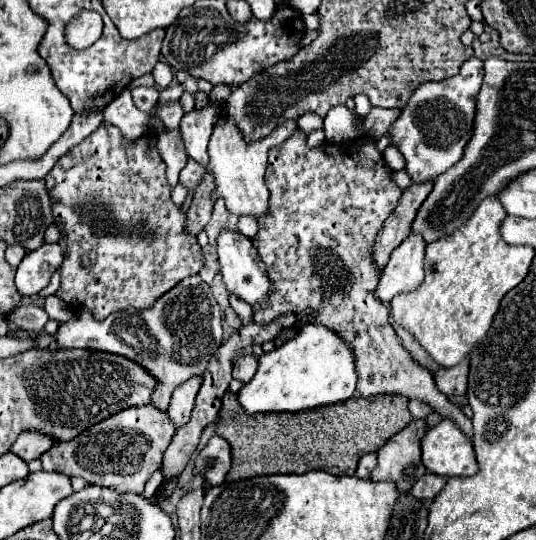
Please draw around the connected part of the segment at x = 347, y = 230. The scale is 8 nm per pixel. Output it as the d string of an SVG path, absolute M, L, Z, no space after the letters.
M296 130L288 140L284 140L282 144L278 144L278 146L274 146L274 148L270 150L268 168L266 168L266 178L264 178L264 180L266 180L266 186L268 186L268 190L270 190L268 214L258 220L258 228L260 228L260 230L258 230L258 234L254 236L252 244L254 244L254 248L258 250L260 260L266 264L266 272L268 272L268 278L270 278L270 282L272 282L272 288L270 288L270 298L268 298L268 302L266 302L266 304L258 304L258 306L252 308L252 318L254 318L254 322L258 322L258 324L270 324L270 320L274 320L274 318L280 316L280 314L286 314L286 312L306 312L306 308L314 308L314 312L318 312L318 320L310 320L310 322L324 324L324 326L336 330L342 338L350 340L350 344L352 344L352 348L354 348L354 354L356 354L358 394L360 394L360 396L402 394L402 396L406 396L406 398L416 398L416 400L420 400L420 402L430 404L430 406L432 406L438 414L442 414L444 418L456 420L456 424L468 434L468 438L472 438L472 420L466 418L466 416L462 416L460 408L458 408L456 404L448 402L448 398L436 390L436 384L434 384L434 378L432 378L430 370L424 368L424 366L420 366L420 364L412 358L412 354L402 346L402 342L400 342L400 338L396 336L394 328L388 324L388 308L382 306L382 302L380 302L380 300L376 298L376 294L374 294L380 276L378 276L378 270L374 268L374 262L370 260L370 246L374 244L376 234L380 232L384 220L394 212L394 208L396 208L396 204L398 204L398 200L400 200L398 192L402 192L402 190L390 180L390 174L392 174L392 170L386 166L384 156L376 150L374 140L364 138L364 136L362 136L362 138L356 138L356 140L352 140L352 142L348 142L348 144L344 144L344 156L338 156L338 158L336 158L336 156L330 156L330 154L324 150L324 146L320 146L320 148L308 148L308 146L306 146L306 136L304 136L302 132L298 132L298 130Z

